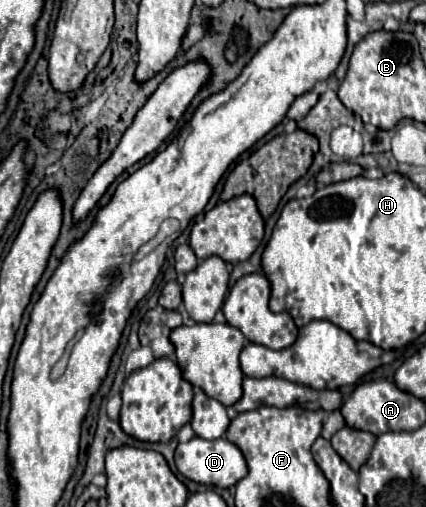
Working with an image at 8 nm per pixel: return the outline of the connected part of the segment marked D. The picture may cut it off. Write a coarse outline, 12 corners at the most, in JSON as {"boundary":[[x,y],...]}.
{"boundary":[[193,437],[175,467],[195,483],[235,485],[247,475],[237,445]]}

